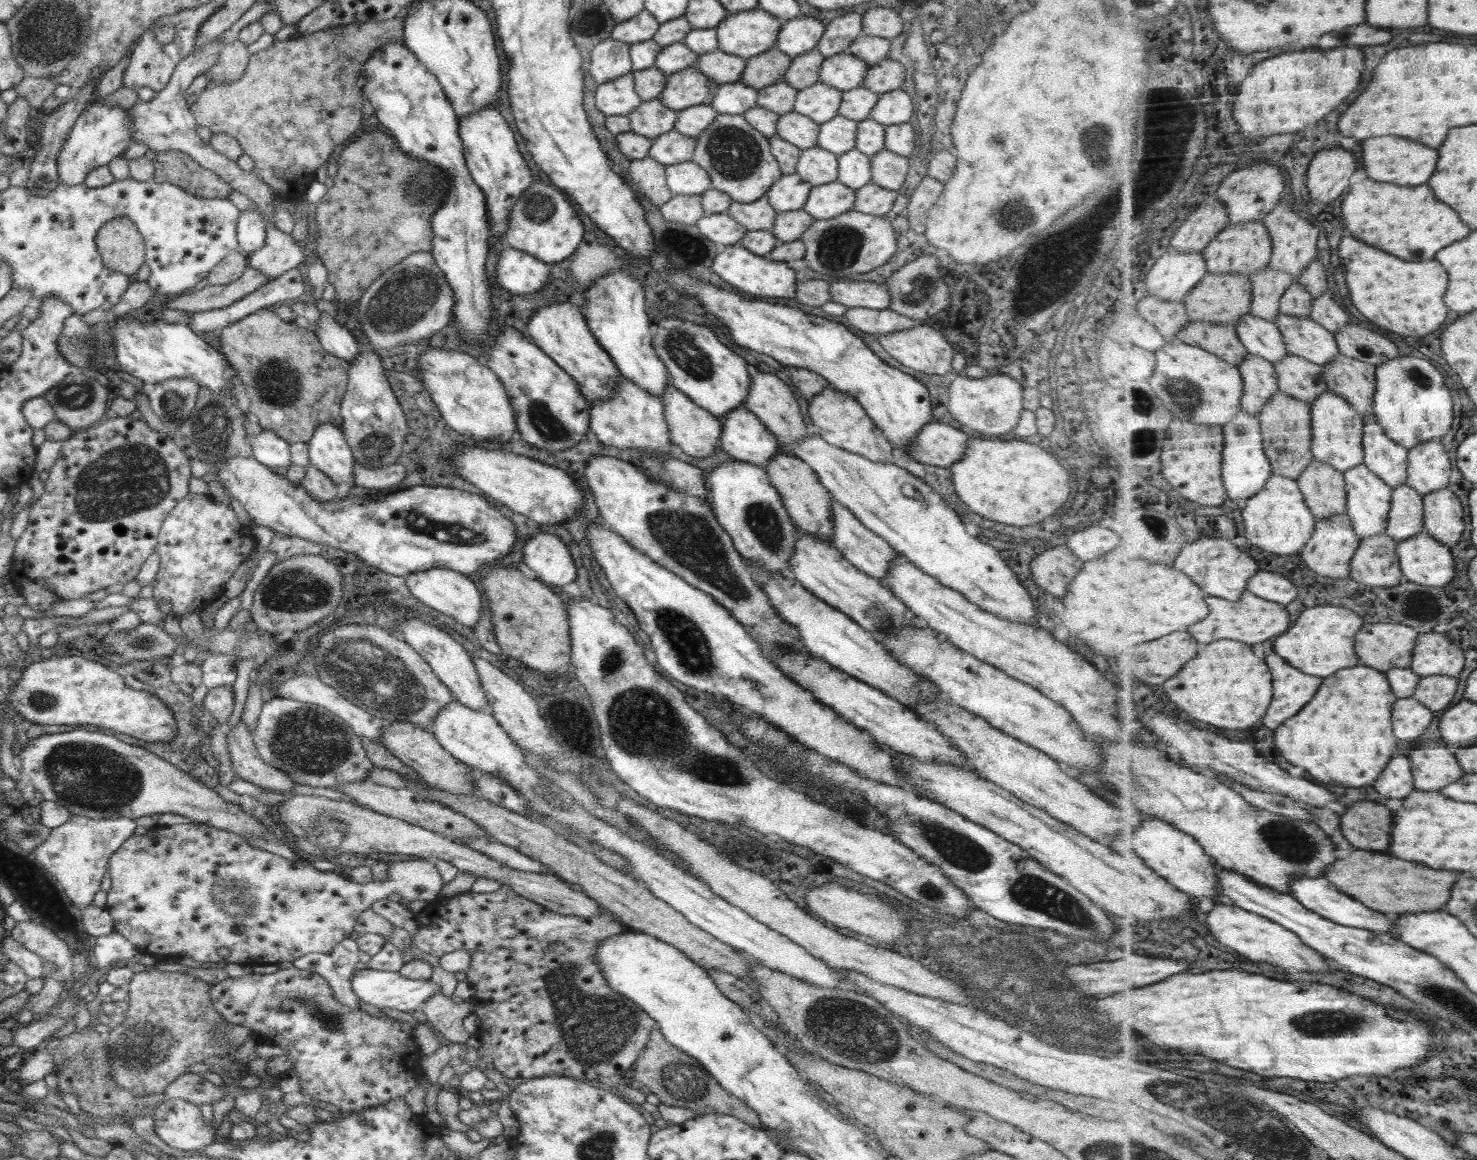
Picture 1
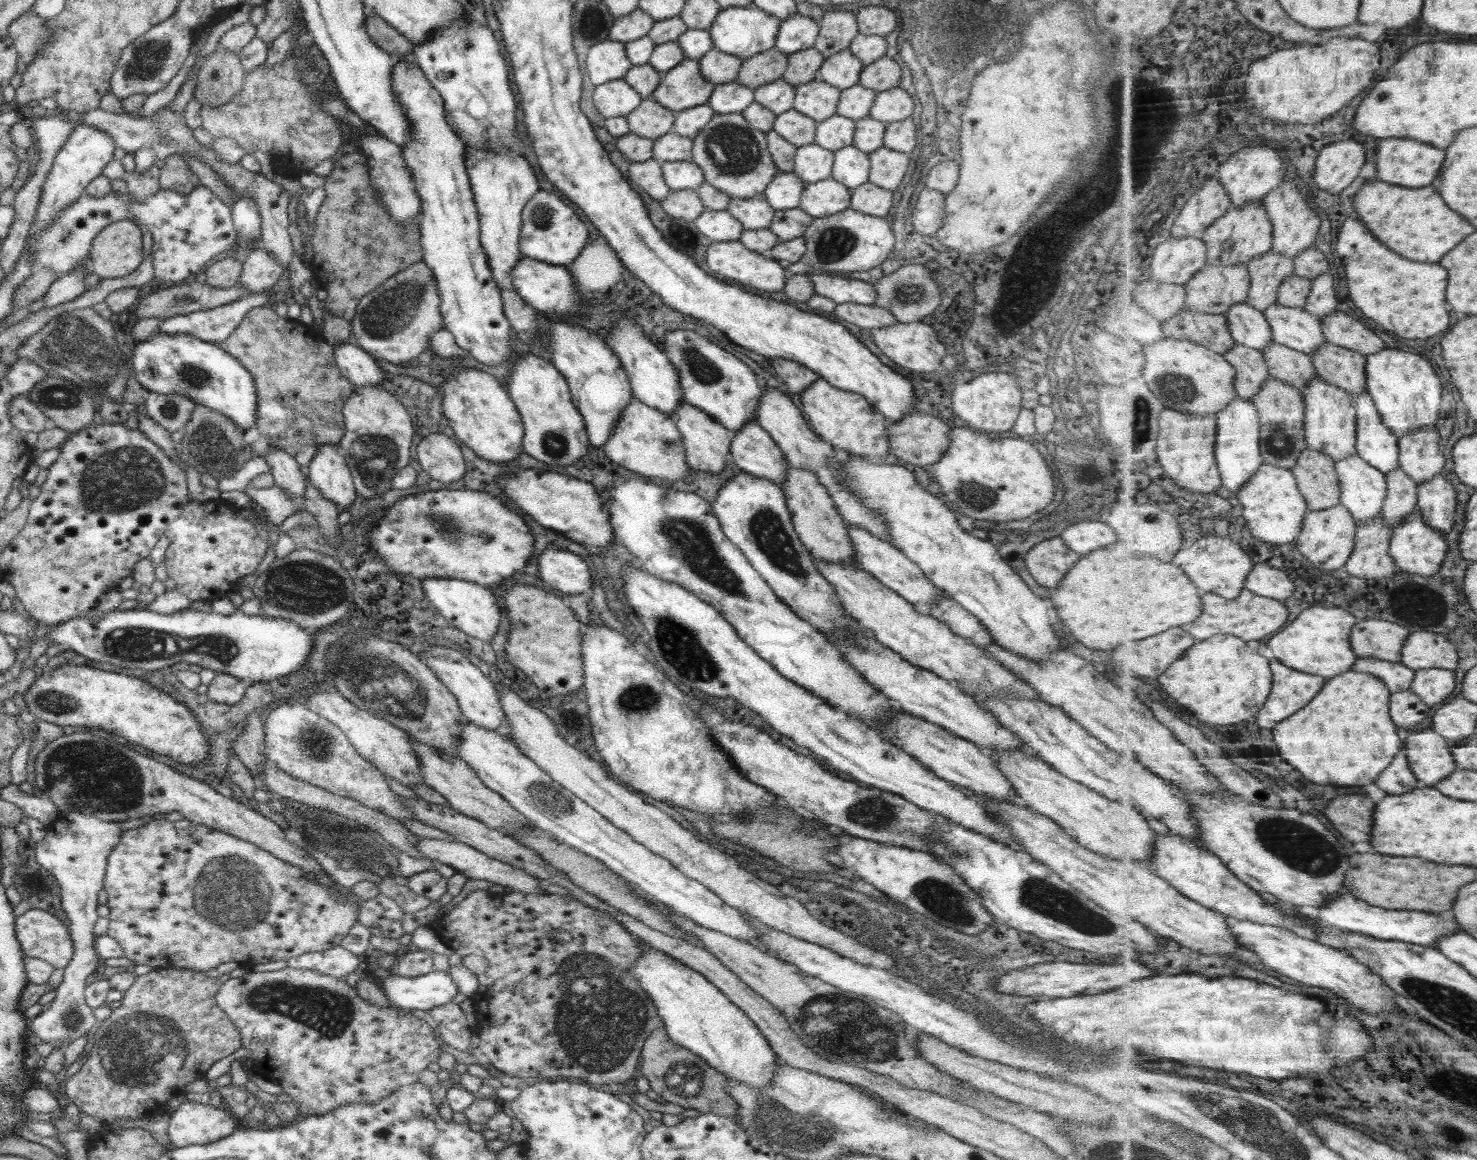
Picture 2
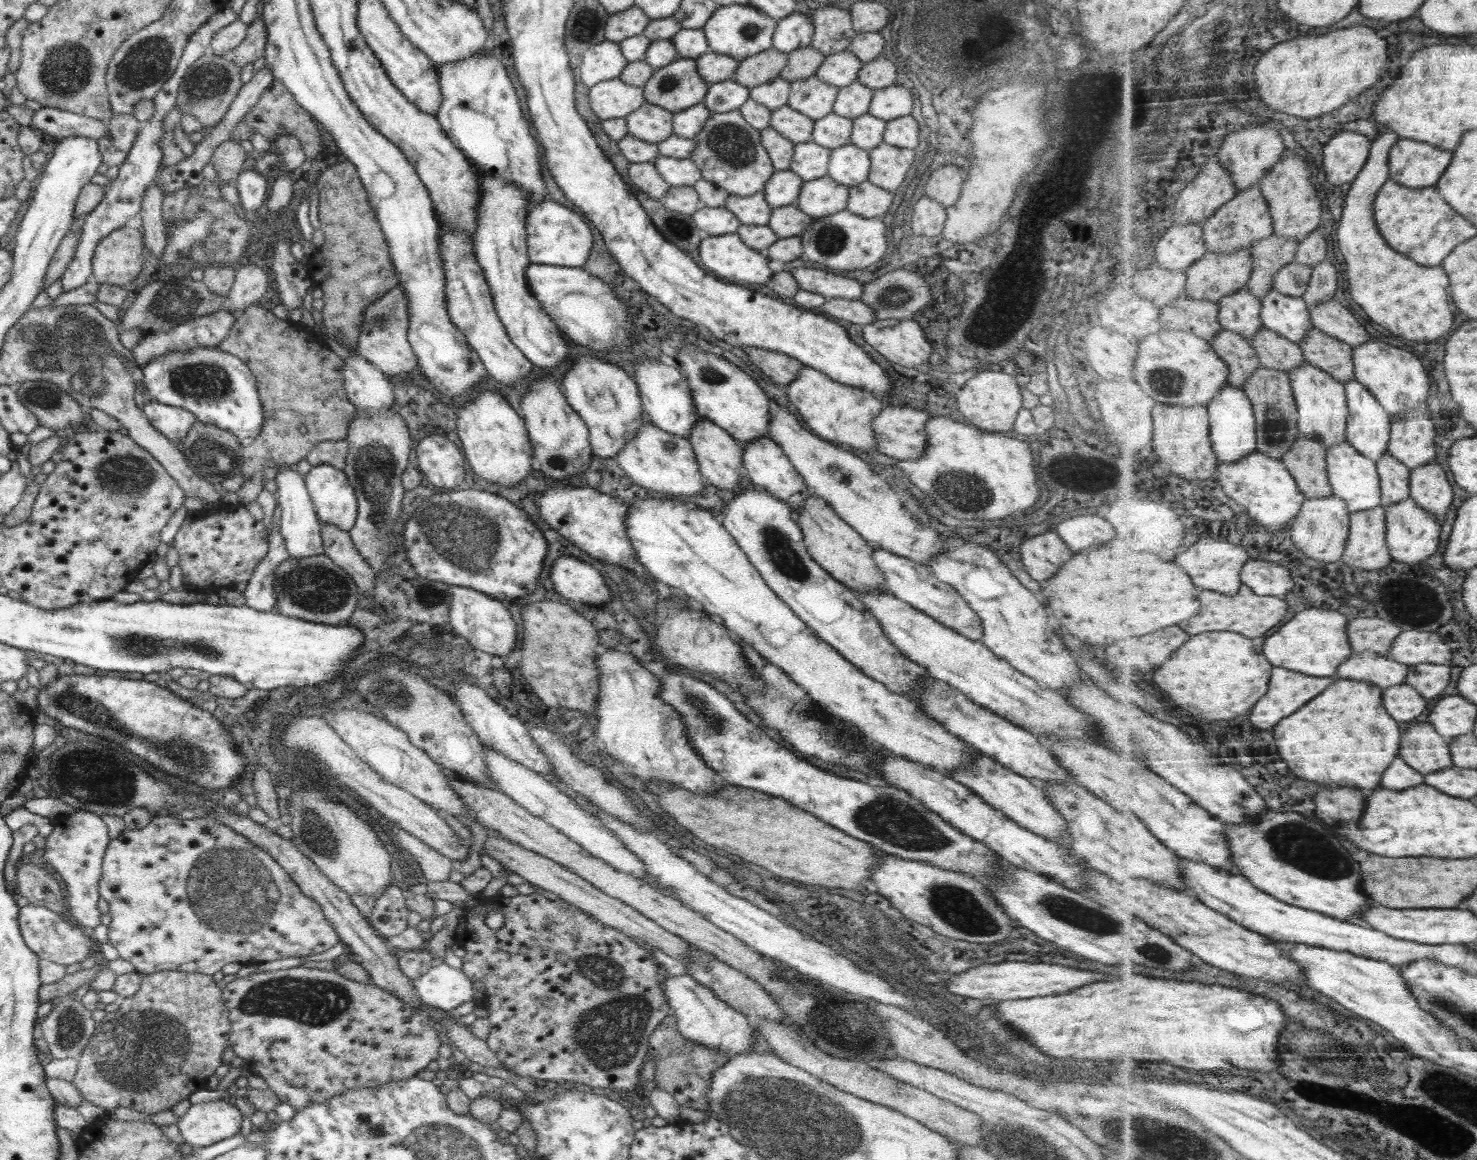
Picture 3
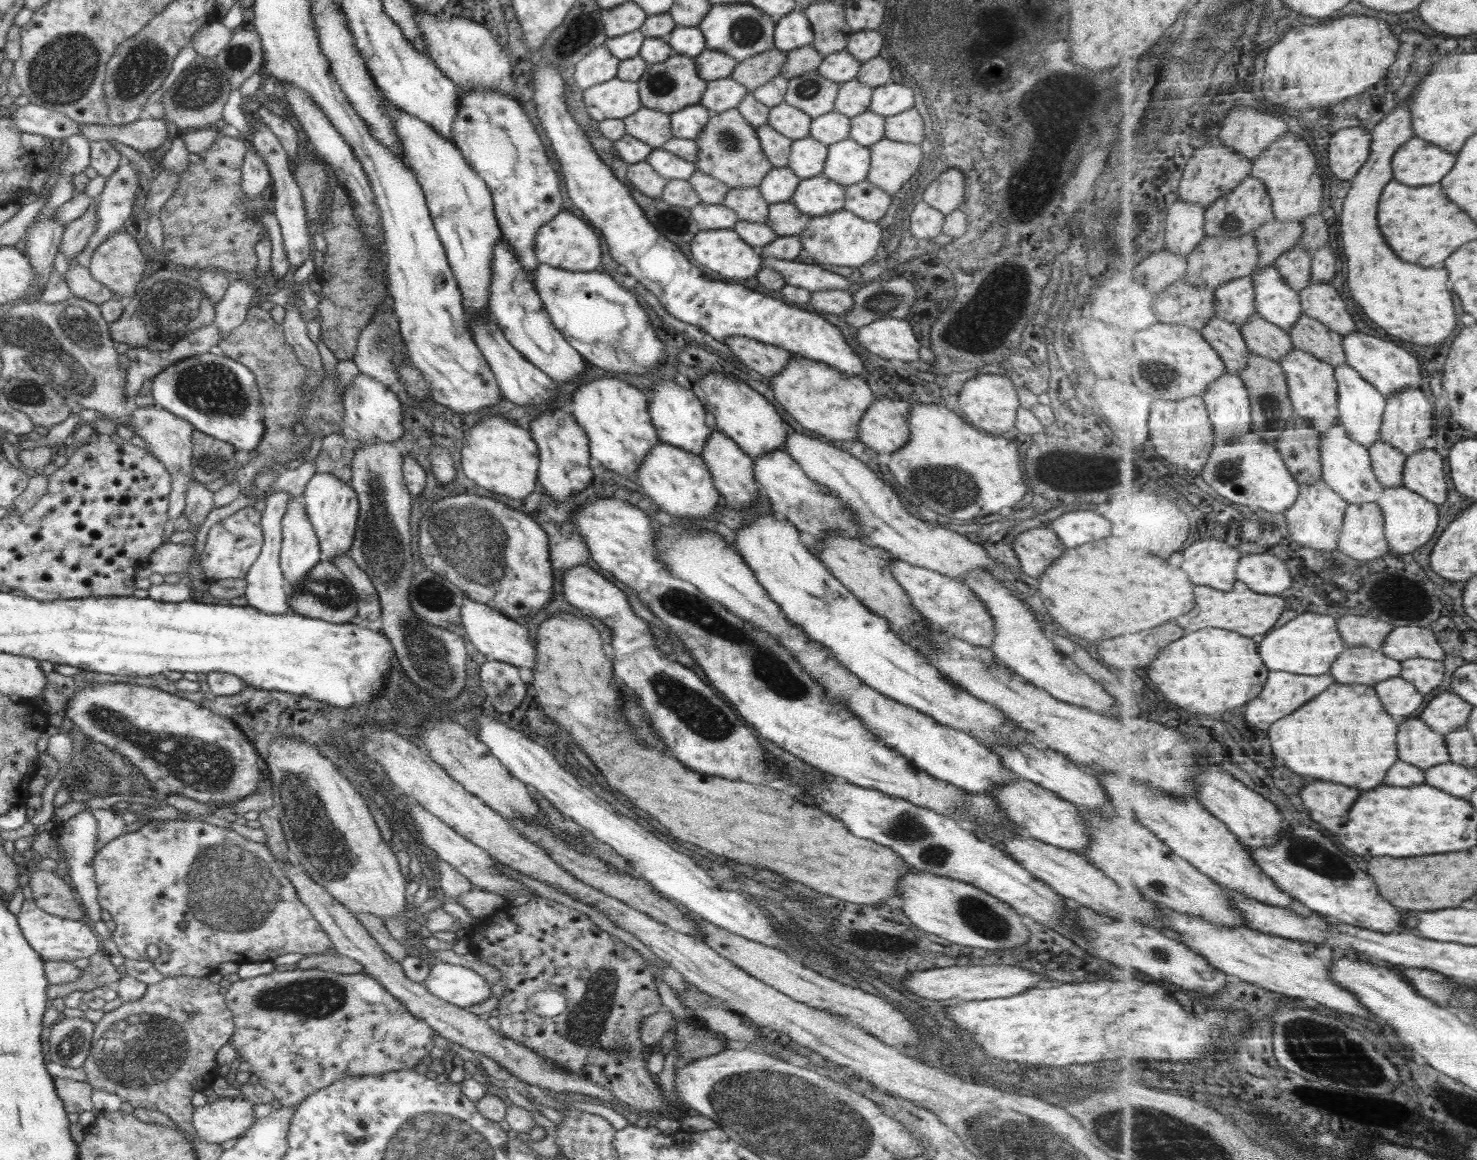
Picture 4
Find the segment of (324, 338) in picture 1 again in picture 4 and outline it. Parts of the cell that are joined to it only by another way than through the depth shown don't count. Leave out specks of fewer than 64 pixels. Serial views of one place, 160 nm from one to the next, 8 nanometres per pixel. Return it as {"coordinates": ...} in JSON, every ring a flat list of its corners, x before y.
{"coordinates":[[360,373,350,385,344,388,343,405,345,413,340,433,350,444,351,450,356,451,365,444,400,440,402,437,404,430,400,400,388,389,388,386,374,380,371,376]]}

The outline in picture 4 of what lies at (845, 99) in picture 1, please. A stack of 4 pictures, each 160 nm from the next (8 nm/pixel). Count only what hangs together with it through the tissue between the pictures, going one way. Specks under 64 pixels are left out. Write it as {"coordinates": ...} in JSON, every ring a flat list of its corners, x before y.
{"coordinates":[[860,81,842,83,839,86,834,111,845,114,848,118,862,114,869,110,872,94,873,90]]}

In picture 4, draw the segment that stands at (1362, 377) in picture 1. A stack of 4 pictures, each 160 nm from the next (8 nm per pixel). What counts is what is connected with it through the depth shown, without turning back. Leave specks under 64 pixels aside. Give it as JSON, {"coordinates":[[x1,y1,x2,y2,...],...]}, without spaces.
{"coordinates":[[1304,313,1290,333,1296,347,1311,352,1336,368,1347,363,1345,336,1317,318]]}

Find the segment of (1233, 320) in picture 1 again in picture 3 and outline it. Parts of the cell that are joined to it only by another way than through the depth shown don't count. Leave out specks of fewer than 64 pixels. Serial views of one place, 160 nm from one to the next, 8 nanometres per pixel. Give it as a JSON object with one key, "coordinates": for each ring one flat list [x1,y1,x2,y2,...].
{"coordinates":[[1246,247,1234,254,1227,255,1209,250,1203,259,1187,270,1189,281,1186,294,1198,300,1211,300,1218,303,1228,295,1248,287,1253,272,1252,248]]}

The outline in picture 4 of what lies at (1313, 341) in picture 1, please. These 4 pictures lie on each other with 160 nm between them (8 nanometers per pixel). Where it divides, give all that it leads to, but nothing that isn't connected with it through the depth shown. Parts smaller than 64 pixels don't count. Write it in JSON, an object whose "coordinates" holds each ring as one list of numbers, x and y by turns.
{"coordinates":[[1274,264,1252,276,1257,288,1257,312,1288,332,1302,318,1303,297]]}

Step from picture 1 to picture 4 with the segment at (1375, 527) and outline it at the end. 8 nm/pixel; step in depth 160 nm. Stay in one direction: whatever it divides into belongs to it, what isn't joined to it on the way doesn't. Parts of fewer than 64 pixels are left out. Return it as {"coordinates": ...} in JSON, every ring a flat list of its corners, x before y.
{"coordinates":[[1342,422,1322,435,1323,480,1350,504,1378,503,1386,491,1373,464,1370,448,1354,440]]}

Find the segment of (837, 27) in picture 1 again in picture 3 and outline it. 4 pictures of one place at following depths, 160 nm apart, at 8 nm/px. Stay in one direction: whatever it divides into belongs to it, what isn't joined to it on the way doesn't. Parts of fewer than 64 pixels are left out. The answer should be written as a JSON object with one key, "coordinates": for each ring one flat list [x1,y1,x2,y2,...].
{"coordinates":[[824,4,820,10,812,10,809,15,814,25,811,47,819,50,825,58,831,54,846,51,852,39,857,35,851,23,851,14,845,9]]}

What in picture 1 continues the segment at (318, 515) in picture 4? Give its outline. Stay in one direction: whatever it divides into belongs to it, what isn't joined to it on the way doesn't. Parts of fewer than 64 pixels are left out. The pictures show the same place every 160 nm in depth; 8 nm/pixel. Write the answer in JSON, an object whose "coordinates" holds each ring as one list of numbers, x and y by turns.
{"coordinates":[[325,422,316,428,307,445,309,462,326,473,334,484,355,485,353,468,356,462,342,428]]}

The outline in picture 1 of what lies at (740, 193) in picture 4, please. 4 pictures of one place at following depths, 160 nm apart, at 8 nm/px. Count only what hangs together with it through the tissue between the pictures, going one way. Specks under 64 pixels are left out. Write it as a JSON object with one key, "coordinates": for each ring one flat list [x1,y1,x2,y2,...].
{"coordinates":[[766,195,752,203,734,201,727,212,738,224,747,230,771,231,775,223,777,211,772,209]]}

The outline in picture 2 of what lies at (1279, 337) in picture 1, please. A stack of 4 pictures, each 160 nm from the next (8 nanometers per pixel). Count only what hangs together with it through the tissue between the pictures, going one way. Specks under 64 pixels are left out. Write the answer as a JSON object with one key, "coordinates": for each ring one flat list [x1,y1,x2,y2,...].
{"coordinates":[[1248,302,1238,303,1226,315,1238,343,1263,351,1275,341,1272,325,1262,309]]}

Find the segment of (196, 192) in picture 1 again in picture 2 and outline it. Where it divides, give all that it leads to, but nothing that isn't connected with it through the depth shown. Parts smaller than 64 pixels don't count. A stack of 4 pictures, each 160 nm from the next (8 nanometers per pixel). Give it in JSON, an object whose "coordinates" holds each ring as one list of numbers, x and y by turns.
{"coordinates":[[183,152,171,154,164,158,164,166,160,169,159,185,174,192,189,193,201,184,201,180,191,171,183,158]]}

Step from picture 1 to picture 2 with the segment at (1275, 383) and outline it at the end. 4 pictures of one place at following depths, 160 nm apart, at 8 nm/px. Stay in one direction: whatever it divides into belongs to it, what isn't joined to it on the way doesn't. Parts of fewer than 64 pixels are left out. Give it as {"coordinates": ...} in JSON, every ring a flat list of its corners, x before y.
{"coordinates":[[1236,343,1225,356,1239,371,1235,382,1239,396,1246,400,1254,400,1272,378,1264,351]]}

